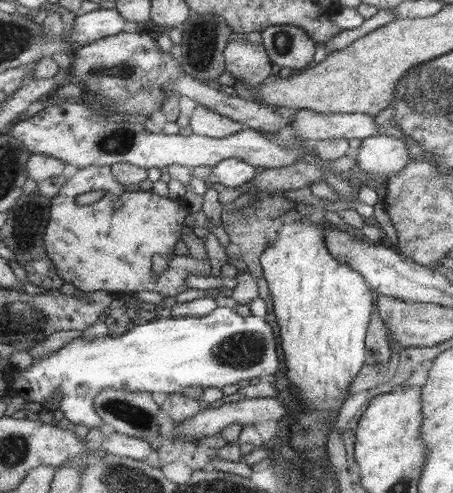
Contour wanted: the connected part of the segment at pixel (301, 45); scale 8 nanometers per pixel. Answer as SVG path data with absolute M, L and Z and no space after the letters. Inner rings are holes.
M270 25L264 31L260 32L263 48L267 56L271 58L274 65L282 68L282 72L302 71L313 64L312 55L314 55L313 39L303 30L291 25Z

